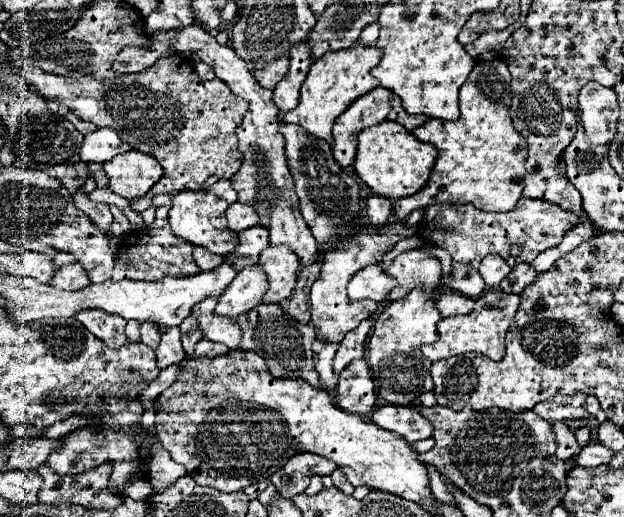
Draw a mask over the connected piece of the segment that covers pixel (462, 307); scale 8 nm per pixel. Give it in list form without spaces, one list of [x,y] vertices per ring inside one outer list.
[[[446,292],[438,298],[436,302],[438,310],[442,312],[444,318],[448,316],[458,316],[458,314],[468,314],[472,312],[472,306],[474,306],[474,300],[464,296],[464,294],[456,294],[456,292]]]

